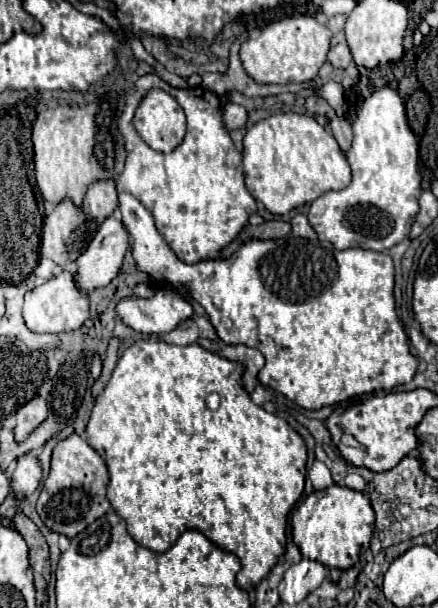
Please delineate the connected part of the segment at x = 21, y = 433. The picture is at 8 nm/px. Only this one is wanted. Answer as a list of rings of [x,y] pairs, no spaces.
[[[34,396],[30,402],[26,402],[18,412],[16,412],[16,440],[26,440],[28,434],[38,428],[48,414],[46,400],[42,396]]]

